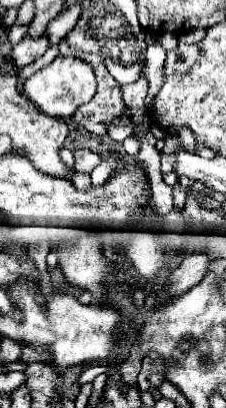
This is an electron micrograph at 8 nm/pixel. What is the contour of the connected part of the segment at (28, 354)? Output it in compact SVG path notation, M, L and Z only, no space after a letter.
M23 346L21 350L21 362L35 362L35 360L41 360L41 362L51 362L49 354L47 352L39 352L39 350L33 350L29 346Z

